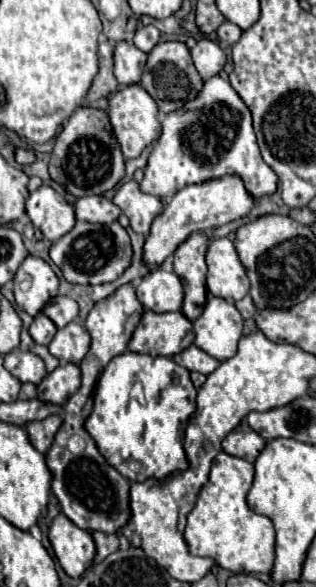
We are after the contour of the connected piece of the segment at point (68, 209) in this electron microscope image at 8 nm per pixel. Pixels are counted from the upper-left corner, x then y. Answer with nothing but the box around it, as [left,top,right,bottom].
[26,185,76,241]

